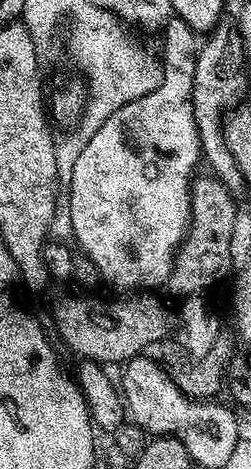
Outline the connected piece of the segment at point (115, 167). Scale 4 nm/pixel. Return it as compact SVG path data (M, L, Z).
M177 16L171 17L161 31L162 37L162 79L160 84L152 92L124 104L119 114L108 116L100 128L91 138L82 144L82 150L76 156L72 168L72 180L68 183L68 197L70 199L70 215L72 216L72 228L74 229L73 241L78 242L77 249L83 255L90 258L92 264L99 270L99 276L103 283L115 286L118 290L154 290L157 286L165 287L170 281L170 273L176 264L180 254L180 247L185 239L188 223L190 220L190 188L196 177L198 162L203 161L202 145L196 128L196 116L194 115L194 81L196 80L196 56L200 45L199 35L184 20Z

